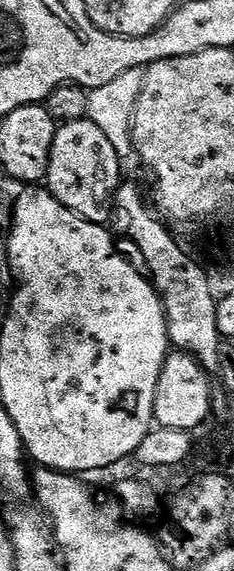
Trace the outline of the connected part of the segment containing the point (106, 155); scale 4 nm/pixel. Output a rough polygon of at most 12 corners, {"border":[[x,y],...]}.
{"border":[[100,122],[60,123],[45,182],[88,222],[112,219],[123,159]]}

